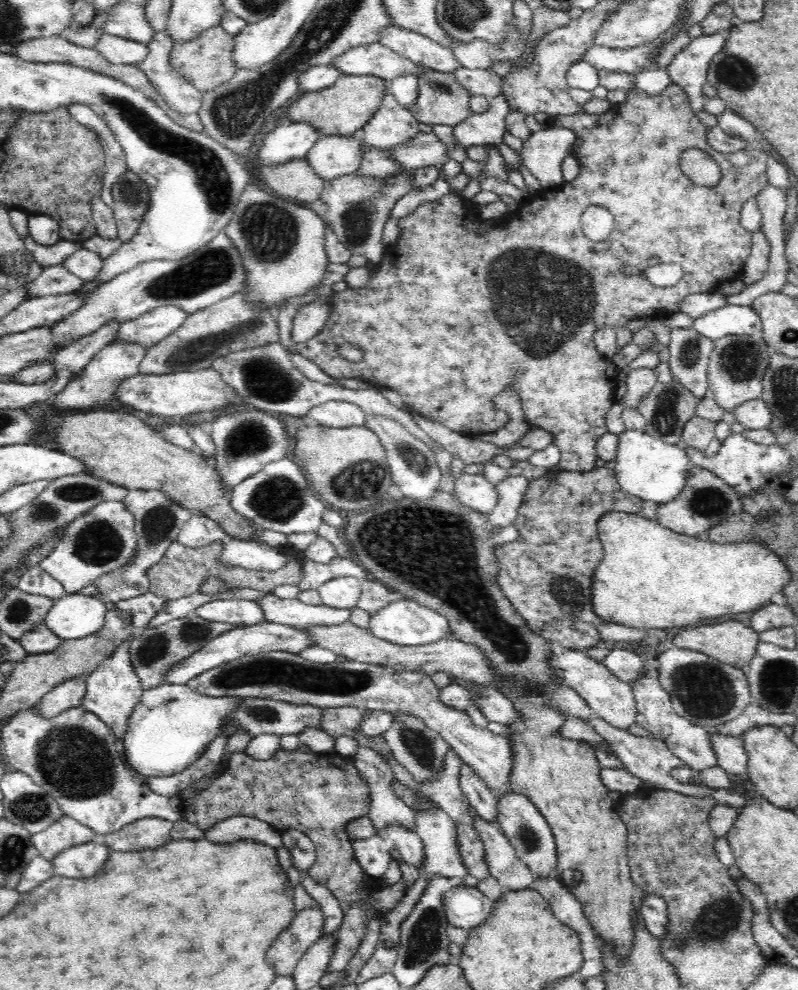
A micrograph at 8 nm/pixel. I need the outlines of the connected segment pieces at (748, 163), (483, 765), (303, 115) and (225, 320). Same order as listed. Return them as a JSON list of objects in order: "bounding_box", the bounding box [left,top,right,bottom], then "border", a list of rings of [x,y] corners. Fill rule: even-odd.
[{"bounding_box":[295,85,769,472],"border":[[[670,85],[662,94],[656,96],[646,96],[639,90],[632,90],[623,103],[611,103],[609,109],[604,114],[588,114],[580,112],[571,115],[556,115],[548,123],[552,127],[568,127],[576,132],[577,142],[571,149],[571,155],[576,156],[580,162],[581,174],[576,180],[567,182],[561,186],[560,192],[554,194],[556,200],[536,200],[536,193],[532,198],[528,198],[522,206],[510,210],[507,216],[501,217],[496,224],[486,223],[488,220],[481,218],[477,212],[477,206],[471,201],[464,200],[460,194],[448,193],[443,198],[422,202],[412,214],[397,220],[400,236],[388,250],[388,256],[380,264],[379,272],[372,272],[368,284],[362,288],[348,287],[344,291],[334,292],[330,296],[330,312],[324,328],[313,336],[295,346],[295,350],[300,355],[315,362],[319,368],[328,376],[338,379],[361,379],[371,386],[386,388],[396,392],[411,412],[420,414],[430,422],[439,422],[452,432],[459,432],[463,435],[480,435],[484,432],[496,432],[510,422],[511,417],[506,412],[496,411],[490,402],[494,394],[504,390],[508,382],[514,378],[512,372],[514,368],[520,368],[522,374],[516,376],[518,391],[522,394],[522,408],[524,419],[531,428],[544,429],[554,435],[554,445],[558,445],[561,452],[559,468],[562,471],[584,471],[588,472],[596,468],[598,455],[595,449],[596,441],[607,433],[606,413],[611,406],[618,402],[614,397],[614,392],[621,389],[622,385],[618,380],[618,368],[610,357],[602,356],[593,341],[593,334],[597,328],[603,326],[627,326],[628,322],[634,318],[656,318],[662,319],[669,314],[677,312],[675,306],[685,296],[689,294],[703,293],[712,291],[716,284],[728,282],[728,280],[738,280],[743,274],[743,268],[747,261],[752,246],[752,234],[742,228],[740,222],[741,211],[744,204],[755,198],[757,194],[764,190],[769,183],[766,175],[766,162],[768,154],[762,150],[756,150],[756,146],[747,146],[745,150],[740,150],[732,154],[722,154],[714,150],[707,142],[708,129],[696,117],[689,101],[689,96],[682,87]],[[688,148],[700,148],[708,152],[721,167],[723,177],[716,188],[703,188],[692,184],[688,177],[680,171],[680,156]],[[536,202],[546,202],[546,210],[550,204],[552,216],[542,216],[536,214]],[[590,206],[600,207],[610,212],[614,219],[614,226],[610,234],[601,241],[590,240],[584,233],[581,225],[582,214]],[[678,263],[682,265],[684,275],[682,280],[674,286],[668,288],[656,287],[646,282],[642,274],[626,274],[626,268],[645,269],[655,264]],[[343,342],[356,343],[364,347],[364,360],[360,362],[350,362],[340,356],[335,348]]]},{"bounding_box":[187,651,512,795],"border":[[[272,651],[256,656],[240,656],[222,666],[204,671],[187,683],[188,689],[206,697],[236,697],[236,698],[271,698],[280,702],[288,702],[298,706],[313,706],[327,709],[332,707],[349,706],[360,710],[402,712],[414,715],[428,728],[435,730],[461,759],[470,764],[486,779],[486,785],[496,795],[505,793],[510,787],[509,776],[512,770],[512,749],[509,740],[501,735],[490,732],[487,728],[474,726],[464,710],[454,710],[441,704],[438,697],[440,692],[432,681],[431,675],[421,672],[393,671],[383,666],[374,666],[364,662],[349,661],[332,664],[310,663],[302,660],[299,654],[284,651]]]},{"bounding_box":[286,75,389,137],"border":[[[341,75],[330,88],[320,92],[308,92],[298,95],[289,102],[286,118],[290,122],[305,122],[315,128],[320,137],[352,137],[359,134],[361,128],[381,105],[384,89],[389,83],[372,75]]]},{"bounding_box":[139,291,280,374],"border":[[[244,291],[216,302],[214,306],[187,316],[164,340],[145,350],[139,366],[140,374],[168,374],[184,369],[210,366],[215,358],[245,350],[252,343],[277,343],[280,340],[277,319],[270,310],[259,310],[245,304]]]}]

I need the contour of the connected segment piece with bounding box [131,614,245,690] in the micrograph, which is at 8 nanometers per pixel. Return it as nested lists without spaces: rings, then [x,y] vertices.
[[[195,614],[186,616],[186,618],[171,620],[171,622],[156,626],[156,628],[146,627],[135,636],[132,642],[132,665],[134,665],[145,690],[156,688],[156,686],[164,684],[164,681],[162,681],[163,674],[173,664],[199,652],[213,638],[241,627],[245,627],[245,625],[238,624],[237,626],[237,624],[227,624],[226,622],[208,622]]]

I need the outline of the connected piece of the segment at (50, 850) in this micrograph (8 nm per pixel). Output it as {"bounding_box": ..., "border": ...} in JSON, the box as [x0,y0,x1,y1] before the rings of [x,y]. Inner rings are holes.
{"bounding_box":[31,815,98,861],"border":[[[62,815],[39,833],[31,834],[31,841],[37,853],[44,860],[51,861],[66,847],[98,838],[93,830],[70,818]]]}

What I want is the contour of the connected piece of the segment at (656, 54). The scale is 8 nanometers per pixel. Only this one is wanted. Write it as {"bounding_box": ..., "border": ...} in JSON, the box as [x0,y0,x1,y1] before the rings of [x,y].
{"bounding_box":[581,1,688,74],"border":[[[686,1],[681,4],[681,12],[678,20],[670,27],[664,34],[661,34],[656,40],[649,42],[642,46],[635,46],[634,48],[613,49],[607,46],[592,45],[582,56],[581,60],[588,63],[598,73],[605,70],[605,72],[616,72],[618,74],[636,74],[644,69],[650,69],[654,67],[654,62],[660,58],[666,42],[670,42],[672,38],[676,38],[676,34],[680,33],[680,30],[686,30],[688,28],[688,5]]]}

